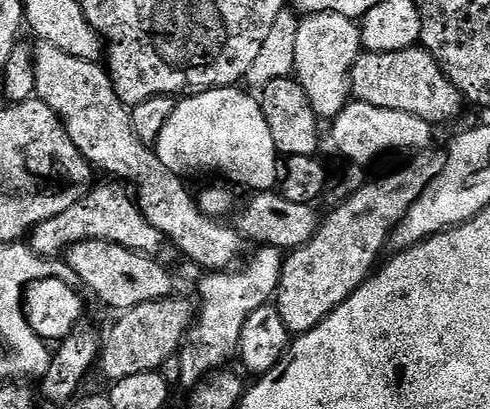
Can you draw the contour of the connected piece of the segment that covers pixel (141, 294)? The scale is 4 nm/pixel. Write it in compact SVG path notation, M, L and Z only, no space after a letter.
M89 239L73 243L65 252L64 261L76 273L78 283L86 286L100 302L111 307L114 313L131 311L136 305L144 305L153 299L165 299L171 294L174 283L166 267L153 255L141 255L124 245L109 243L103 239Z

